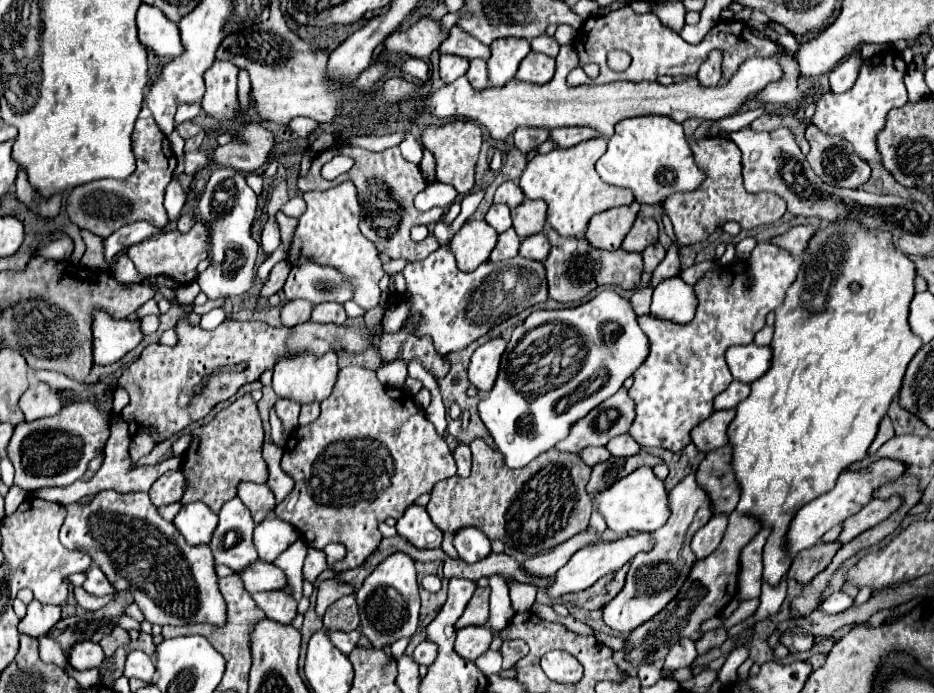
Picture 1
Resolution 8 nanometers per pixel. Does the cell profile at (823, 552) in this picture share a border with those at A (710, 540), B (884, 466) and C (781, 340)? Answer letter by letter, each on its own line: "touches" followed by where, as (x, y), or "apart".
A: apart
B: touches (805, 548)
C: touches (789, 566)

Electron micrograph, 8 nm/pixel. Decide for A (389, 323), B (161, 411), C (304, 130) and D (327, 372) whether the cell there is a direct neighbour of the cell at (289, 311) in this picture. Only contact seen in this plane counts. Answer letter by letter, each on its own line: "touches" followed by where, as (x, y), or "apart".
A: apart
B: touches (295, 325)
C: apart
D: apart

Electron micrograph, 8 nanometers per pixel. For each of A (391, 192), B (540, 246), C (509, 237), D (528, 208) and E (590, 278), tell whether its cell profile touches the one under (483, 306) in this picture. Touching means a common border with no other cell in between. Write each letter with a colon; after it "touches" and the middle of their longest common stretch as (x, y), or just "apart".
A: touches (424, 257)
B: touches (530, 259)
C: touches (503, 260)
D: apart
E: touches (546, 279)

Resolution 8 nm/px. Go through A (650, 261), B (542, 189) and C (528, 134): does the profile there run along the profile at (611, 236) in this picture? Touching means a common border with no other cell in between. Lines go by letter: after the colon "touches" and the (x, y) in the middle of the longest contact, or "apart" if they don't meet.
A: apart
B: touches (604, 211)
C: apart

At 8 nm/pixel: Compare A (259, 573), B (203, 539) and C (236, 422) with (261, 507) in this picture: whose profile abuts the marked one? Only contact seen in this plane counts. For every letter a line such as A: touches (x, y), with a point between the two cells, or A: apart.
A: apart
B: apart
C: touches (247, 482)

